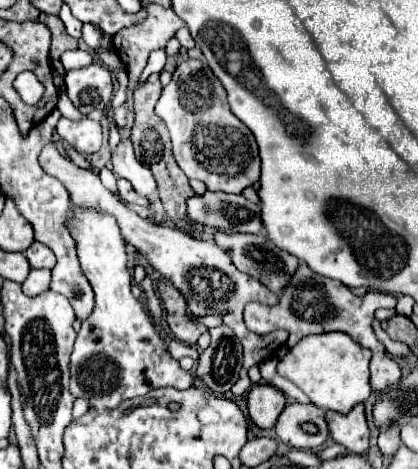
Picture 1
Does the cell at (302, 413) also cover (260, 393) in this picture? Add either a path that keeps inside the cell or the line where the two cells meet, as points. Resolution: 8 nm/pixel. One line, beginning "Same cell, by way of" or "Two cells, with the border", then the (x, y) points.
Two cells, with the border (274, 428), (275, 424), (277, 423), (277, 420), (279, 419), (279, 416), (281, 415), (281, 412), (285, 409), (286, 404)

